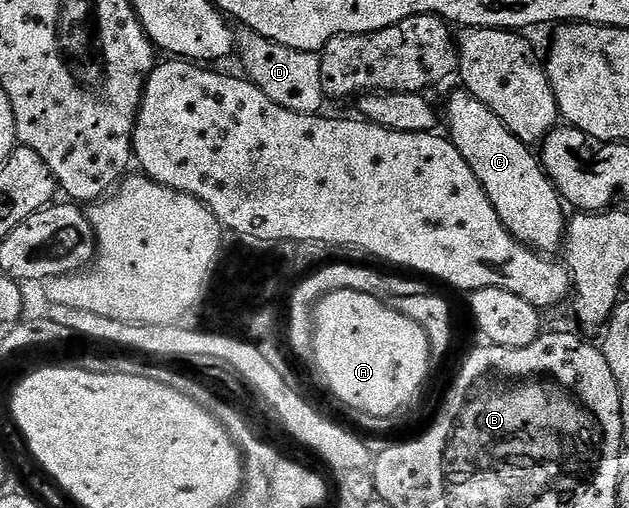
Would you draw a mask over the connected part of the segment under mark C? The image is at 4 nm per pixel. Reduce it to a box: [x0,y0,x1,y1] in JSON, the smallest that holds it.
[446,92,565,255]

